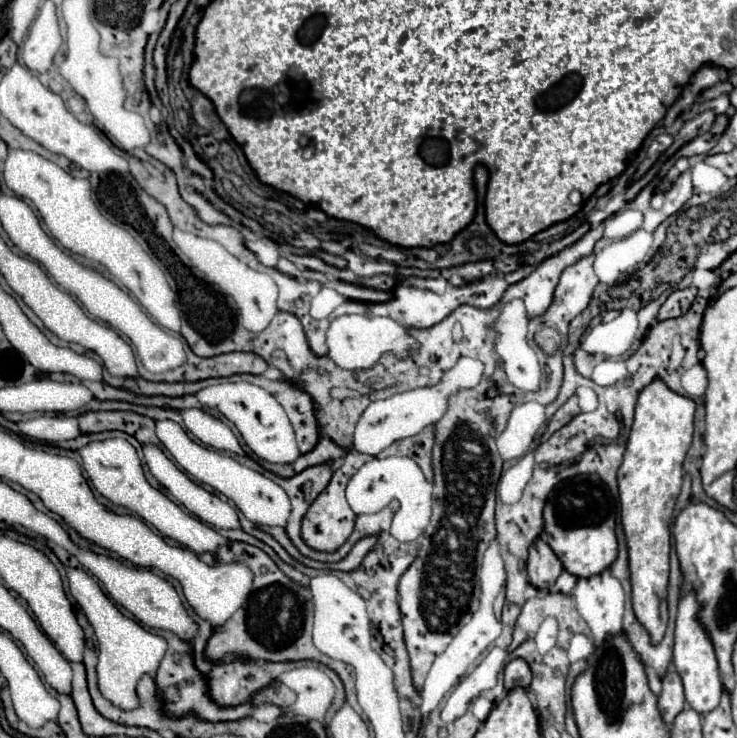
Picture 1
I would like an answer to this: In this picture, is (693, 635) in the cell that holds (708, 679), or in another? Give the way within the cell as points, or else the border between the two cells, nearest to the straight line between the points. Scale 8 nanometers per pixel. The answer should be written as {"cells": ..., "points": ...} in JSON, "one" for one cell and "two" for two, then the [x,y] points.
{"cells":"one","points":[[697,655]]}

